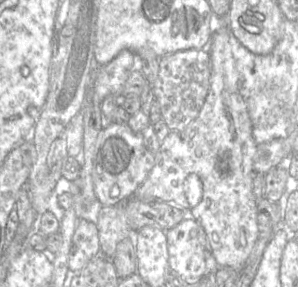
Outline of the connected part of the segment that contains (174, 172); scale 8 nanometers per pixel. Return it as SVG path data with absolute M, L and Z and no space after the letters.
M226 17L218 20L206 49L210 55L210 86L204 104L198 116L189 125L182 130L170 131L160 143L155 164L133 197L143 202L166 202L182 209L186 218L194 218L204 229L219 268L240 271L260 235L257 202L252 192L257 144L252 136L253 125L246 102L239 94L231 93L225 84L224 47L230 34Z

